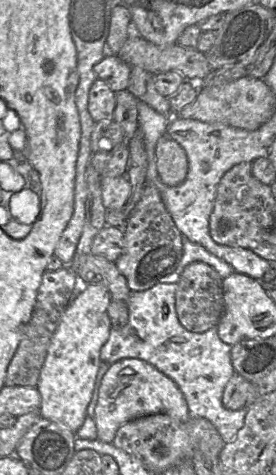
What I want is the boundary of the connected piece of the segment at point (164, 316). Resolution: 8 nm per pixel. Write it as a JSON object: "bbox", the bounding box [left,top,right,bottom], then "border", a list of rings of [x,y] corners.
{"bbox":[100,282,247,445],"border":[[[159,282],[146,291],[131,291],[129,320],[121,328],[111,328],[100,358],[109,365],[126,358],[137,358],[156,367],[177,384],[187,402],[190,417],[209,420],[226,445],[235,440],[247,415],[247,409],[226,409],[222,400],[224,389],[235,373],[231,362],[232,346],[219,338],[218,327],[193,333],[181,325],[176,313],[177,284]]]}

